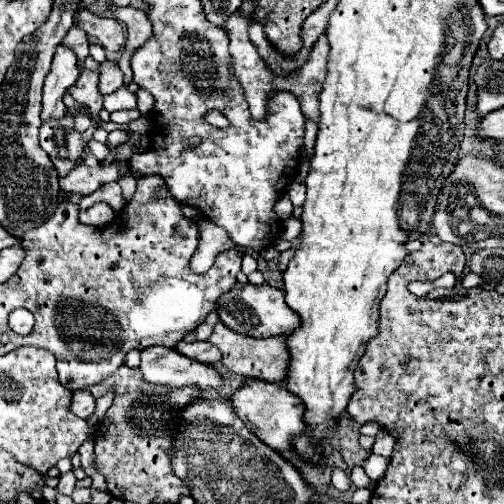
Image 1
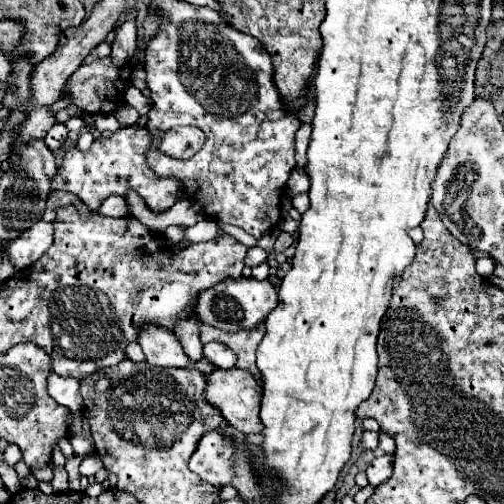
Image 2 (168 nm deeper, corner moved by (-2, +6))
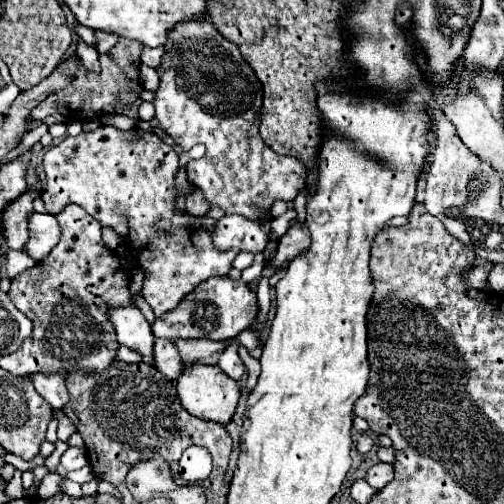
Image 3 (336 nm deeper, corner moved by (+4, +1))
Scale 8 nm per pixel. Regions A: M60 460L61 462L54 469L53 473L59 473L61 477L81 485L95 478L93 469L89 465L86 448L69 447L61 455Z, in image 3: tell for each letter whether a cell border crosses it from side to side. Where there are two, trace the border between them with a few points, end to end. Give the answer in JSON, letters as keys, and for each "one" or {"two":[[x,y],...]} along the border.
{"A":{"two":[[60,463],[66,470],[78,469],[88,465]]}}

